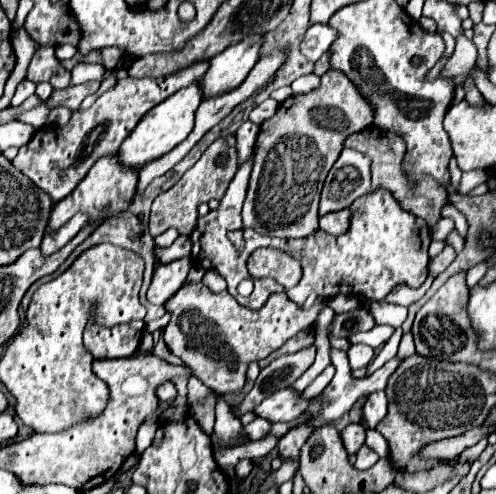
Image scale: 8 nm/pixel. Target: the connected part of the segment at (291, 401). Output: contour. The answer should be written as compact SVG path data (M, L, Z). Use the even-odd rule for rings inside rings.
M290 388L278 390L272 396L268 396L266 400L262 400L252 412L258 418L264 418L268 422L286 422L286 420L294 420L300 412L306 410L308 400L296 402L298 400L298 392L290 392Z

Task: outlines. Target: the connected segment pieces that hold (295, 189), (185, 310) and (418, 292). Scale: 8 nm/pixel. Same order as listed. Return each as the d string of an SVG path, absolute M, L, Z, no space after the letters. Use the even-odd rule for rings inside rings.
M330 68L316 90L300 96L290 96L286 102L282 102L276 110L276 114L266 120L260 126L260 134L254 146L252 156L252 172L248 182L248 194L242 208L242 220L246 228L256 230L262 236L270 238L306 238L318 230L318 200L322 192L322 184L326 180L326 174L330 172L332 164L338 160L344 140L350 134L362 132L372 126L374 120L374 108L366 100L366 96L360 94L360 90L350 84L344 72Z
M184 282L184 286L164 304L164 308L172 314L164 330L164 342L204 386L218 394L238 392L246 382L248 364L252 360L266 358L288 338L310 328L324 306L326 298L322 296L316 298L312 308L300 310L292 300L286 300L286 296L272 294L262 310L252 312L242 308L228 292L214 294L204 284Z
M428 270L428 278L425 283L418 289L411 289L407 286L399 287L396 290L391 291L380 303L392 303L402 306L410 306L414 302L418 301L432 285L432 276L430 276L430 270Z

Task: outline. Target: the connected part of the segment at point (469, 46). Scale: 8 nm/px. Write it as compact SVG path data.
M460 34L456 38L456 50L452 58L446 62L446 66L442 68L440 78L452 78L468 72L472 66L476 66L476 54L478 54L476 46L464 34Z

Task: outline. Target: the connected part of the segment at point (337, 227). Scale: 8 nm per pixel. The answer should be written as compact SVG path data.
M348 208L342 212L332 212L332 214L326 214L320 218L320 228L328 234L338 236L350 228L350 218L352 218L352 212Z

